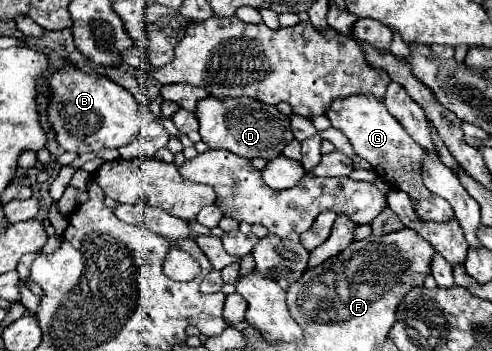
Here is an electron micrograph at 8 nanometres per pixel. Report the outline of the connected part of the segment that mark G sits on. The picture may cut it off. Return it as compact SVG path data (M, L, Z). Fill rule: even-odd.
M351 95L345 99L335 99L329 107L325 117L331 121L331 127L339 129L351 143L355 155L367 159L375 173L383 177L393 189L401 189L409 195L413 209L419 219L423 221L449 221L453 219L453 209L443 201L443 197L431 193L427 187L423 187L421 181L421 159L437 157L437 153L427 153L423 147L419 147L409 133L391 117L385 103L371 97L371 95Z

